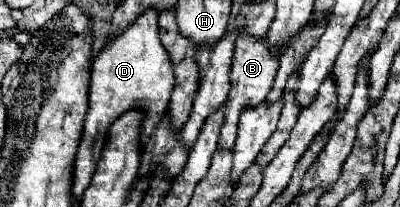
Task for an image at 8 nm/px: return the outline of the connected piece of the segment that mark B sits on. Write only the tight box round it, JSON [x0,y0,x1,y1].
[218,36,278,150]

